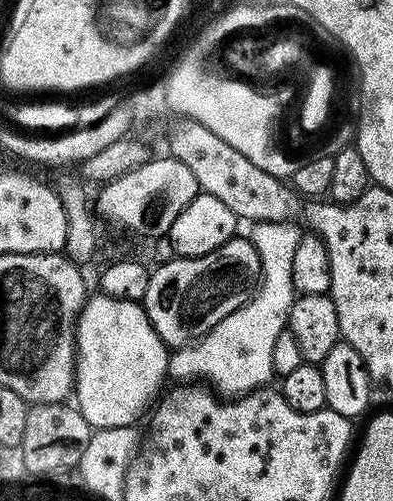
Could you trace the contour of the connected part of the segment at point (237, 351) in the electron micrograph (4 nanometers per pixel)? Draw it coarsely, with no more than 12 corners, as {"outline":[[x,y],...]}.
{"outline":[[258,221],[267,268],[246,305],[169,354],[177,383],[222,398],[270,384],[302,230]]}

